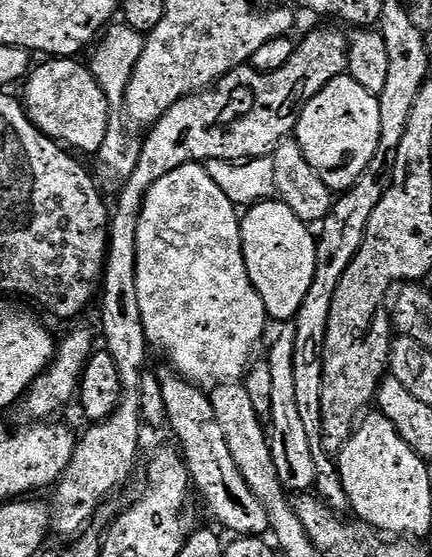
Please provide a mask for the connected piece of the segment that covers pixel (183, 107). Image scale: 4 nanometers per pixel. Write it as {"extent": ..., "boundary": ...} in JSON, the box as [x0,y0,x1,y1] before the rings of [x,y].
{"extent":[50,27,348,539],"boundary":[[[326,27],[323,31],[310,31],[295,46],[288,65],[275,71],[258,71],[253,65],[243,65],[232,69],[224,77],[220,77],[211,87],[198,91],[195,95],[184,97],[164,113],[149,128],[150,131],[140,143],[136,169],[121,184],[122,192],[118,195],[118,204],[113,204],[112,214],[108,219],[108,242],[106,245],[106,267],[102,271],[100,284],[100,303],[102,299],[102,335],[106,338],[104,350],[116,363],[120,371],[122,386],[122,403],[102,423],[87,426],[86,436],[79,438],[74,444],[72,461],[62,478],[55,484],[55,493],[50,497],[51,532],[67,539],[75,538],[93,519],[92,515],[102,501],[112,491],[116,490],[130,473],[134,458],[138,455],[138,442],[142,439],[144,424],[138,406],[139,388],[142,386],[142,376],[147,370],[146,351],[148,344],[144,325],[140,317],[140,297],[136,297],[136,229],[142,224],[142,209],[146,204],[146,195],[150,186],[160,177],[172,173],[172,169],[180,169],[185,163],[205,164],[208,159],[228,159],[245,161],[261,159],[269,156],[274,148],[283,140],[291,138],[298,126],[298,118],[304,105],[328,81],[348,71],[348,39],[344,34]]]}

